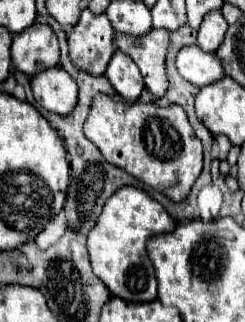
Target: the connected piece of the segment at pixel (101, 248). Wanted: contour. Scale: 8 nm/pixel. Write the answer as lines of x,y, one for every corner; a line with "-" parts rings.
121,187
117,193
113,193
103,207
103,213
97,219
97,225
91,229
87,239
87,249
93,265
93,273
107,285
107,289
125,299
125,301
155,301
157,299
157,279
153,263
147,255
147,239
153,235
161,235
175,229
175,219
165,211
161,203
157,203
153,197
149,197
143,189
137,187

